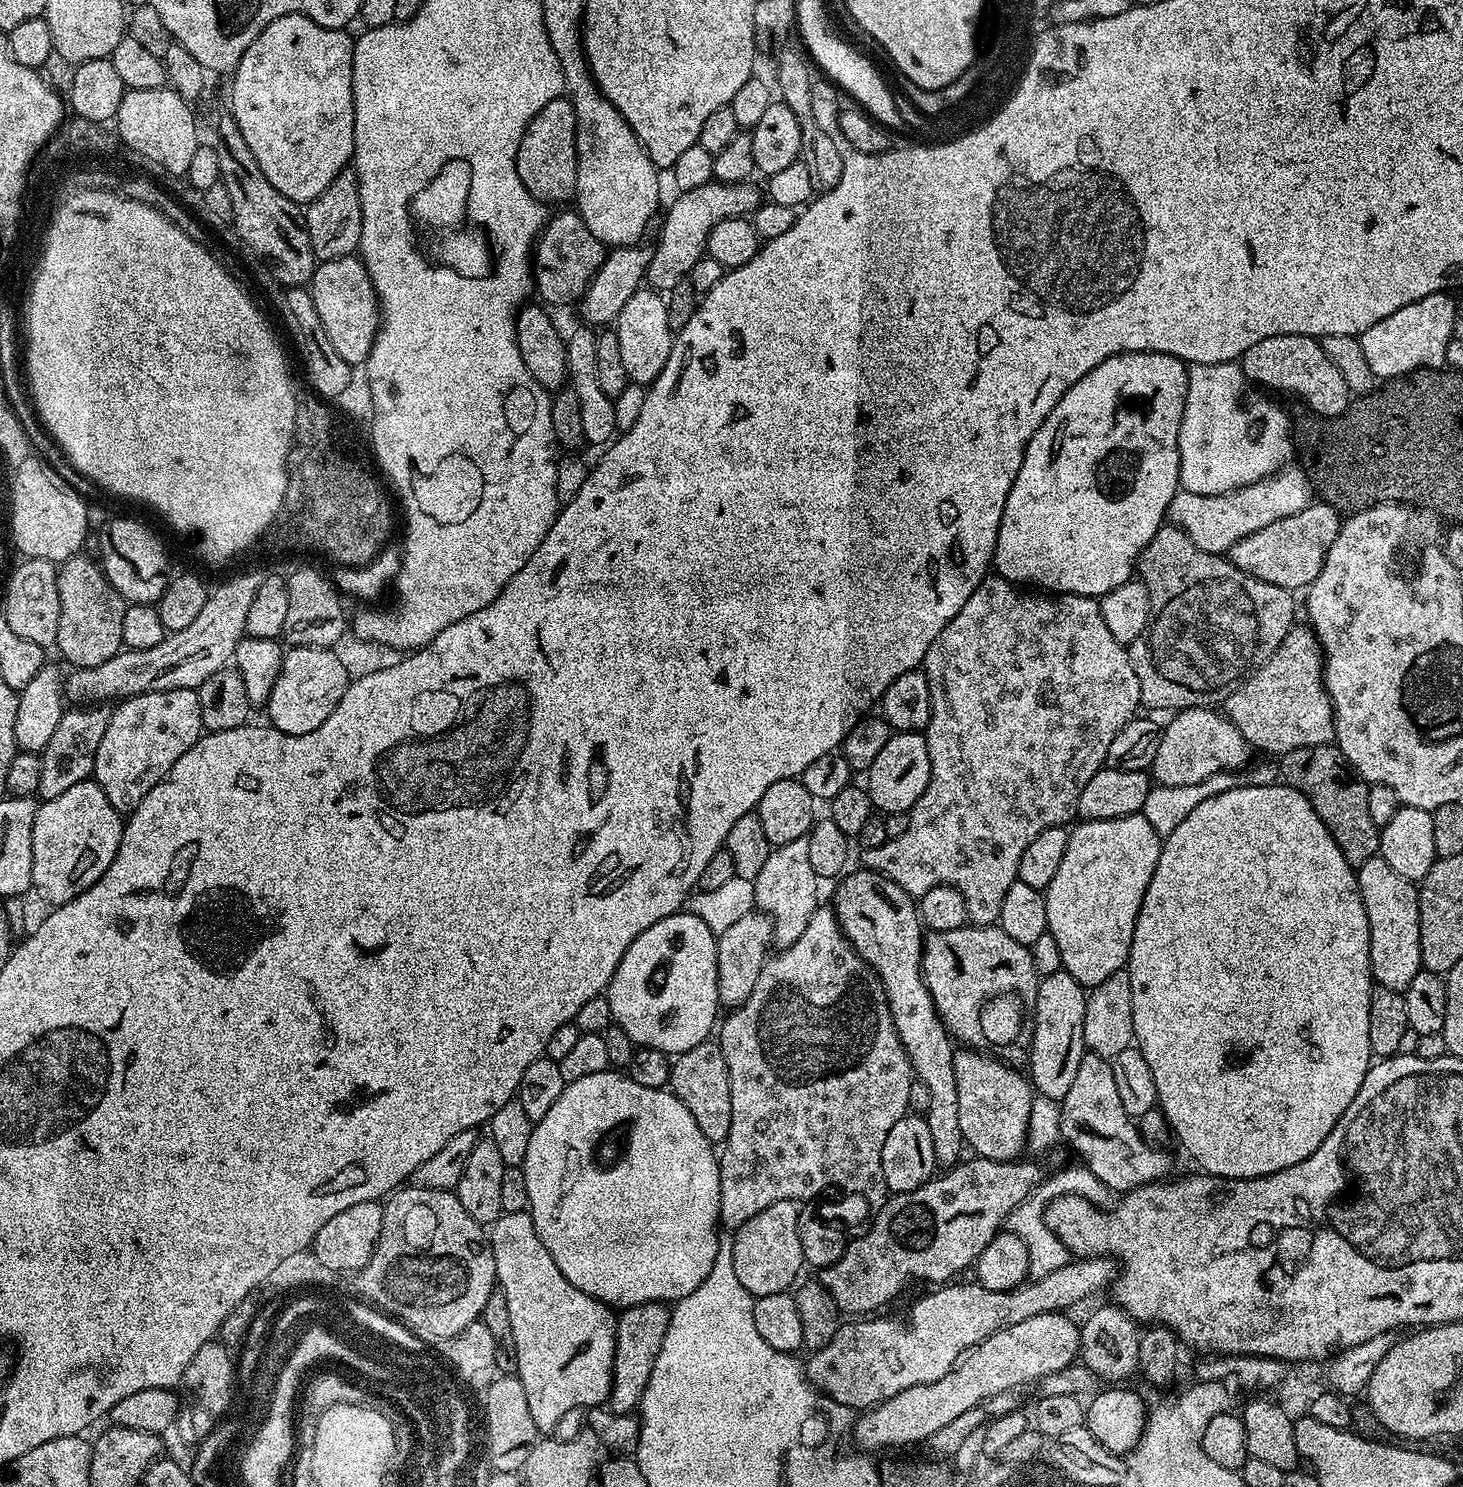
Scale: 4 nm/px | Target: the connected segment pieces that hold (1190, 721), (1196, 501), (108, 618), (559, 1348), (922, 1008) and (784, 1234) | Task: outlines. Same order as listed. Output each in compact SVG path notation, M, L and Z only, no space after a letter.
M1212 706L1202 708L1182 708L1167 725L1163 725L1158 754L1150 769L1150 776L1157 785L1194 786L1219 772L1243 769L1254 755L1254 749L1234 722L1230 722L1223 711Z
M1283 467L1273 476L1235 488L1226 494L1203 496L1183 490L1177 491L1168 507L1167 519L1185 532L1190 542L1198 546L1198 550L1228 554L1242 538L1254 534L1254 530L1262 530L1270 526L1270 522L1278 522L1278 518L1298 514L1307 504L1304 477L1293 472L1290 467Z
M77 554L63 561L56 573L60 609L58 610L58 638L54 648L72 663L73 669L102 666L102 662L110 662L110 658L114 658L124 648L122 621L128 609L124 596L118 594L118 590L114 590L114 586L104 574L103 567L93 557L92 561L90 557L84 555Z
M531 1212L503 1213L496 1220L495 1224L491 1225L490 1239L492 1241L494 1262L496 1263L498 1288L499 1291L506 1294L506 1306L510 1310L510 1326L512 1327L514 1346L516 1347L515 1375L520 1377L522 1390L526 1390L526 1403L530 1405L530 1415L534 1418L537 1429L539 1429L541 1433L548 1434L551 1433L548 1432L551 1428L559 1426L560 1419L562 1419L567 1412L572 1412L575 1408L592 1408L595 1404L603 1405L605 1401L607 1401L608 1391L612 1389L612 1363L614 1362L614 1346L616 1345L616 1316L609 1305L603 1304L601 1300L596 1300L582 1290L578 1290L578 1286L574 1286L565 1278L562 1270L558 1270L558 1266L554 1266L554 1258L550 1258L550 1250L546 1250L546 1246L542 1246L542 1238L538 1238L538 1230L534 1230Z
M849 871L839 881L841 884L836 888L836 897L830 901L830 907L836 913L836 921L844 931L844 937L852 943L856 953L876 971L877 978L882 982L890 1006L890 1014L894 1018L894 1026L898 1030L898 1036L906 1050L908 1060L912 1063L915 1079L921 1080L926 1090L930 1090L930 1106L926 1119L930 1126L930 1139L934 1142L934 1158L941 1169L954 1168L961 1163L965 1155L963 1152L966 1152L962 1126L958 1122L958 1086L954 1082L954 1058L952 1057L954 1041L944 1029L942 1018L930 998L930 990L924 981L924 969L920 967L920 955L926 947L926 942L925 939L923 941L920 938L922 925L918 904L906 890L902 890L902 886L890 882L890 878L877 872L859 871Z
M797 1201L774 1202L774 1206L766 1206L750 1222L735 1229L731 1237L734 1274L752 1297L787 1292L797 1283L796 1275L805 1267L802 1242L798 1242L799 1217Z

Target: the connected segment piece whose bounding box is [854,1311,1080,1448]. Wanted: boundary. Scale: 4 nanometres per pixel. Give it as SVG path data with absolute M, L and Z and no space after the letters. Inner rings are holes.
M1063 1311L1047 1312L1034 1314L1026 1322L1014 1322L1014 1326L1006 1326L967 1348L956 1359L956 1365L936 1382L910 1386L910 1390L861 1411L854 1420L857 1442L864 1448L900 1448L919 1440L931 1441L942 1426L954 1422L966 1410L981 1407L994 1394L1023 1389L1023 1384L1031 1380L1039 1382L1046 1374L1070 1366L1080 1354L1080 1329L1068 1316Z

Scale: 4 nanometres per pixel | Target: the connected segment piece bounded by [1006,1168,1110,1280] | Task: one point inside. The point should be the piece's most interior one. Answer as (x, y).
(1046, 1252)

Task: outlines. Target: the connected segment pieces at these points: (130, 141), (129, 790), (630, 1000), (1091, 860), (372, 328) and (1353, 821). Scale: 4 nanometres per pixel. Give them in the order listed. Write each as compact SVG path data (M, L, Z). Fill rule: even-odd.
M171 86L158 90L128 90L122 98L122 106L118 106L118 114L114 121L114 131L120 137L121 145L125 149L137 152L156 164L164 164L164 168L172 176L187 177L190 161L198 143L196 137L196 116L192 113L193 105L183 100Z
M195 688L147 692L141 696L121 699L111 709L106 734L102 734L92 771L96 784L102 786L102 794L110 798L110 806L114 806L114 810L121 814L132 813L140 805L142 798L146 798L146 794L150 794L150 790L154 790L154 786L158 786L158 782L164 779L174 762L178 762L178 758L182 758L186 750L190 750L199 742L203 728L200 693Z
M681 910L675 912L673 916L662 918L662 922L654 922L654 926L650 926L650 930L642 930L642 934L638 934L638 938L634 938L634 942L630 942L626 954L622 954L622 962L618 962L618 970L614 970L614 978L608 983L606 995L610 1002L615 1027L626 1030L626 1034L631 1038L633 1044L642 1048L653 1048L675 1058L686 1050L694 1050L694 1046L698 1046L703 1040L707 1040L713 1035L718 1024L716 1011L721 1011L722 1008L720 995L718 994L716 937L717 933L712 932L710 926L706 926L706 922L702 922L702 918L694 918L694 914L690 914L687 910Z
M1142 814L1109 820L1086 820L1077 825L1076 829L1073 827L1069 831L1066 854L1044 892L1044 901L1048 932L1054 942L1058 942L1063 971L1071 974L1085 990L1091 990L1128 963L1138 910L1142 906L1146 886L1150 886L1150 878L1158 866L1162 838Z
M356 254L319 261L312 271L310 291L314 298L314 310L318 310L322 327L342 362L353 366L363 365L380 329L380 301L376 298L364 261Z
M1335 743L1302 746L1279 757L1278 776L1289 788L1298 790L1314 806L1318 818L1330 830L1330 838L1342 850L1342 858L1353 866L1374 858L1380 851L1380 828L1370 819L1366 794L1370 787L1367 780L1353 770L1348 759Z

